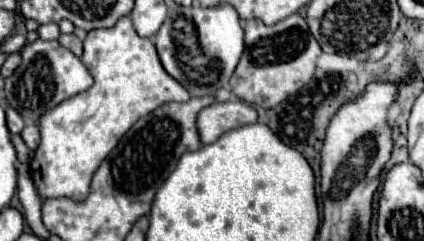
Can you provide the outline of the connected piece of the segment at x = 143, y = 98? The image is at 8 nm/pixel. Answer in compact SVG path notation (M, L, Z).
M121 16L113 28L87 32L81 62L93 74L93 86L61 102L55 110L45 112L39 120L41 144L35 150L37 158L33 156L31 160L31 178L43 200L53 196L85 200L93 172L139 118L165 102L187 102L191 98L191 94L165 72L153 40L141 38L129 16Z

